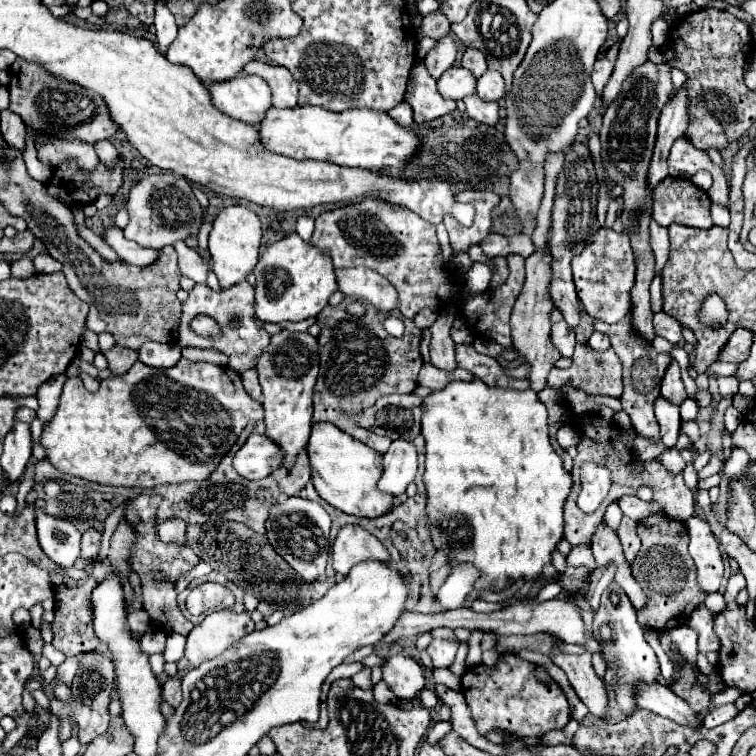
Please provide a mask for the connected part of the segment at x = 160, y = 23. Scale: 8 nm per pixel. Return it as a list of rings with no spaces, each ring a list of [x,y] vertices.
[[[156,1],[156,9],[154,9],[154,27],[156,27],[156,41],[158,41],[158,49],[160,53],[166,55],[168,45],[174,41],[178,25],[174,15],[170,13],[166,1]]]

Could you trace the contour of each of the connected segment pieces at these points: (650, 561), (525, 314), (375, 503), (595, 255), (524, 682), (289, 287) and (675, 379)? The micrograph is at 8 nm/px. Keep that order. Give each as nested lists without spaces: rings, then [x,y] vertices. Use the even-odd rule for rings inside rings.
[[[650,515],[648,519],[640,521],[638,525],[638,537],[642,539],[642,547],[636,555],[636,561],[632,563],[632,575],[636,575],[636,581],[640,581],[640,587],[644,593],[648,593],[648,605],[640,609],[638,621],[642,627],[650,627],[656,631],[670,631],[676,627],[682,627],[690,613],[696,609],[696,605],[702,603],[702,591],[696,581],[696,565],[692,557],[688,555],[688,533],[682,521],[670,519],[666,515]]]
[[[546,243],[544,249],[534,251],[526,259],[526,281],[524,281],[520,297],[512,309],[512,319],[510,319],[514,347],[516,347],[518,355],[522,355],[532,365],[528,379],[530,379],[530,389],[534,389],[534,391],[542,391],[546,387],[546,377],[548,377],[550,369],[554,367],[554,363],[560,359],[560,351],[554,347],[552,337],[550,337],[550,327],[552,327],[550,313],[554,309],[554,301],[552,301],[552,295],[548,289],[550,281],[552,281],[552,255],[550,255],[548,243]]]
[[[324,421],[312,425],[306,451],[312,465],[314,489],[332,507],[356,517],[378,517],[390,511],[394,497],[376,489],[376,483],[382,475],[382,455],[378,451],[366,447],[364,443],[340,431],[336,425]]]
[[[598,229],[594,241],[572,259],[574,285],[586,313],[604,323],[618,323],[630,313],[630,289],[634,285],[634,255],[626,233]]]
[[[512,653],[500,655],[496,667],[492,669],[468,669],[462,675],[462,691],[466,695],[466,703],[472,711],[480,735],[494,729],[504,729],[510,733],[518,733],[526,745],[538,745],[540,737],[546,731],[562,729],[570,721],[564,691],[558,685],[548,687],[536,681],[534,665],[522,661],[518,655]]]
[[[290,233],[272,243],[254,269],[256,275],[256,317],[260,321],[284,323],[316,317],[326,305],[330,295],[338,289],[332,259],[328,259],[312,243],[304,241],[298,233]]]
[[[676,359],[670,363],[670,367],[666,369],[666,373],[662,377],[660,393],[662,393],[662,397],[666,397],[668,401],[672,401],[676,405],[680,405],[688,397],[686,389],[684,389],[684,383],[680,379],[680,365],[678,365]]]

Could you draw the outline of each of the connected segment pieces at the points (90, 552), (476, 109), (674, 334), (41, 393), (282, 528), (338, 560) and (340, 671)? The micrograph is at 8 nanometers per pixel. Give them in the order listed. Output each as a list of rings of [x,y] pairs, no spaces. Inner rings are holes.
[[[90,529],[90,531],[86,531],[82,535],[82,553],[80,553],[82,559],[92,559],[98,553],[98,549],[100,549],[100,535],[102,533],[96,531],[96,529]]]
[[[474,93],[474,95],[468,95],[464,99],[464,105],[466,105],[466,113],[474,121],[484,123],[484,125],[496,125],[496,121],[498,121],[498,103],[480,101],[480,97]]]
[[[660,311],[653,315],[653,324],[655,334],[665,338],[671,343],[679,342],[683,336],[681,326],[674,317],[668,315],[664,311]]]
[[[60,373],[60,377],[52,377],[48,379],[40,389],[38,389],[38,401],[40,401],[40,409],[36,411],[38,419],[42,423],[46,423],[54,411],[56,411],[56,405],[58,405],[58,399],[60,399],[60,391],[62,391],[62,385],[66,383],[68,375],[66,373]]]
[[[290,497],[272,505],[266,521],[266,537],[274,551],[302,577],[302,581],[314,583],[324,573],[330,551],[330,515],[318,503]]]
[[[344,525],[338,531],[336,541],[332,545],[334,571],[346,575],[350,567],[366,559],[388,561],[390,555],[386,547],[380,543],[380,539],[374,537],[370,531],[362,529],[360,525]]]
[[[342,663],[342,665],[338,665],[336,669],[332,669],[332,673],[326,677],[326,683],[324,683],[324,687],[322,687],[322,701],[326,701],[326,687],[328,687],[332,681],[342,679],[342,677],[352,677],[352,675],[356,675],[356,673],[362,671],[362,669],[364,669],[364,663]]]

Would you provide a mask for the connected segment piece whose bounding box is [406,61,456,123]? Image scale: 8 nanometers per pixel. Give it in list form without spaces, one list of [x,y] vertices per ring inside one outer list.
[[[418,61],[410,71],[406,101],[414,109],[416,123],[426,123],[426,121],[432,121],[432,119],[438,119],[456,111],[456,101],[444,99],[438,93],[436,79],[428,75],[422,61]]]

